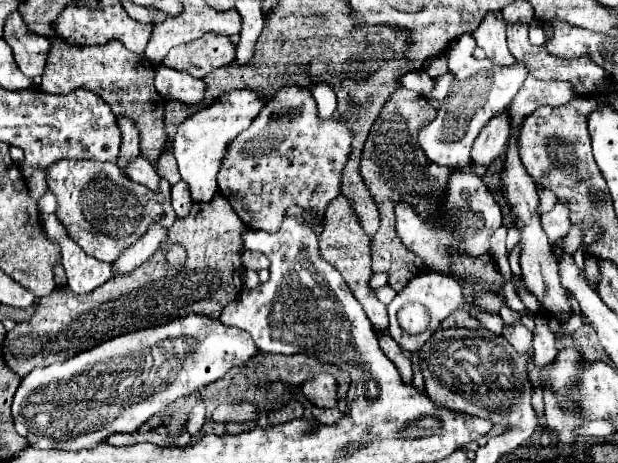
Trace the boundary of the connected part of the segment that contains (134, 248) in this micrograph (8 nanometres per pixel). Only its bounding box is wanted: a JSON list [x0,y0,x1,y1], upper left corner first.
[112,224,166,276]

